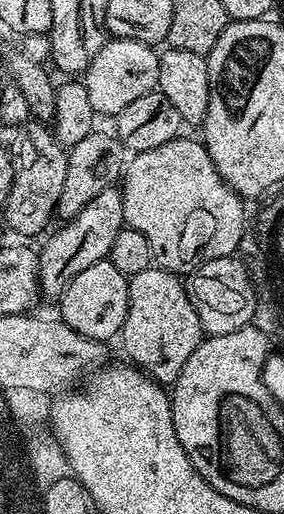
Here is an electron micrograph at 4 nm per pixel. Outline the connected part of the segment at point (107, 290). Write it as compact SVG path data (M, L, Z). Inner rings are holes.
M109 260L92 264L81 271L59 298L59 317L73 331L102 343L120 334L129 306L129 280Z

